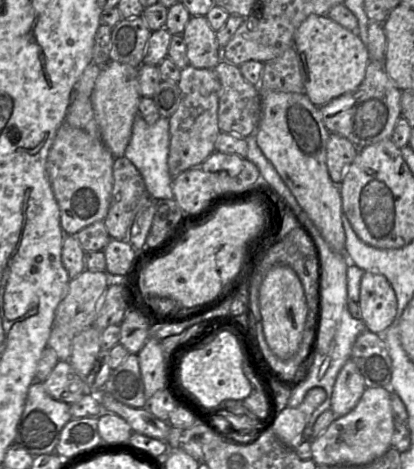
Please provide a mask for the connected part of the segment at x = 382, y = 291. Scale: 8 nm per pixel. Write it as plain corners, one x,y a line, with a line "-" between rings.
364,272
358,302
362,321
368,331
383,334
394,322
397,298
391,284
381,274

